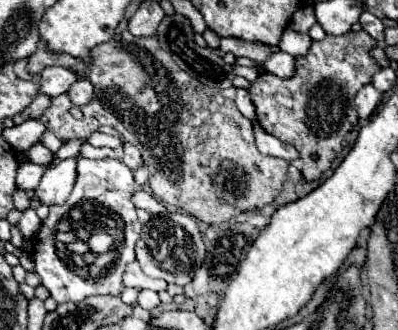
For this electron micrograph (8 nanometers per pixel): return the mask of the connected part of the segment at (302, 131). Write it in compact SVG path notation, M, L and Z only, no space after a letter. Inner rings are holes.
M350 31L342 37L326 35L322 41L312 41L306 55L296 57L296 71L290 79L262 73L258 81L250 85L250 99L256 107L258 123L270 135L300 151L304 163L302 177L306 181L318 179L332 167L344 135L358 125L354 97L358 89L368 85L372 75L382 69L370 53L374 47L376 41L366 31ZM312 153L318 153L318 161L310 159Z

